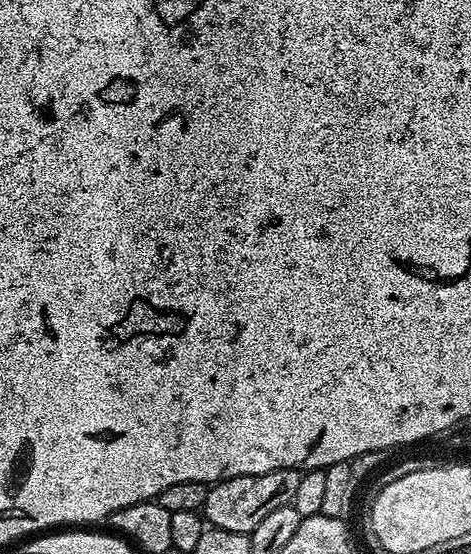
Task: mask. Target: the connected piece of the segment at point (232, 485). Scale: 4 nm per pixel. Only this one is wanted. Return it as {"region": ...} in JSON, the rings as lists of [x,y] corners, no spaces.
{"region":[[[278,469],[261,475],[241,475],[226,477],[223,481],[214,482],[207,490],[207,498],[201,513],[206,524],[221,531],[237,531],[248,535],[277,507],[291,504],[293,495],[297,495],[297,483],[301,473],[298,469]]]}

